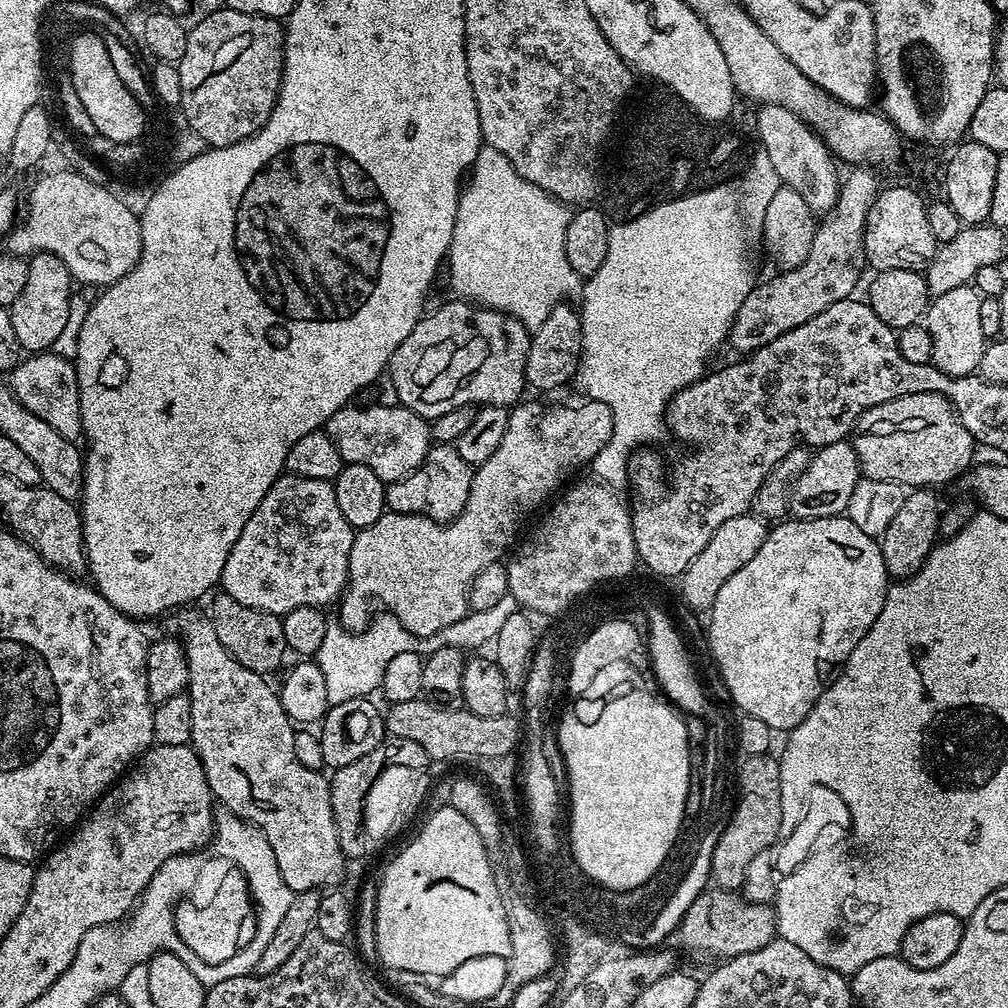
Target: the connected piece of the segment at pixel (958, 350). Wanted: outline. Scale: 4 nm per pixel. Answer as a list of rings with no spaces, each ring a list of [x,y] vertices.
[[[966,284],[941,296],[931,297],[926,323],[933,343],[932,363],[947,376],[971,376],[979,369],[986,343],[978,311],[981,299],[975,287]]]

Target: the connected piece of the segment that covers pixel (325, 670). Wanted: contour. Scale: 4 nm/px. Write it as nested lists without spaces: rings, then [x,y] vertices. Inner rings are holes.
[[[507,596],[502,602],[497,602],[490,610],[481,612],[469,611],[467,616],[462,617],[454,626],[446,626],[446,630],[438,630],[438,634],[429,636],[415,636],[398,622],[398,618],[391,614],[383,614],[371,621],[362,632],[348,632],[339,626],[329,626],[326,630],[326,639],[317,650],[314,657],[315,663],[322,670],[322,678],[326,678],[326,694],[332,704],[346,702],[350,698],[368,698],[372,691],[379,689],[383,682],[383,674],[386,666],[398,654],[406,651],[417,652],[421,657],[427,658],[434,650],[443,648],[459,648],[480,650],[484,643],[495,641],[498,630],[502,630],[502,622],[511,612],[517,611],[518,606],[513,598]]]

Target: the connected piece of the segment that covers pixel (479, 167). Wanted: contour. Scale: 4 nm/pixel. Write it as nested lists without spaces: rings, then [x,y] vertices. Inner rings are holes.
[[[481,146],[460,194],[452,245],[446,257],[446,272],[448,268],[455,295],[481,307],[497,308],[522,322],[529,331],[535,331],[554,306],[577,299],[583,293],[583,279],[571,269],[566,257],[566,228],[570,216],[569,209],[559,200],[534,186],[534,182],[526,182],[526,178],[510,166],[510,158],[506,158],[502,150]]]

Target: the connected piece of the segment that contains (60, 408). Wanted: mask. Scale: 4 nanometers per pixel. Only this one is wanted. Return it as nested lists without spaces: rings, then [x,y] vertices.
[[[53,352],[35,353],[24,359],[20,365],[11,369],[8,376],[12,395],[18,398],[24,409],[40,417],[62,437],[73,442],[77,441],[81,437],[82,430],[80,391],[73,361]]]

